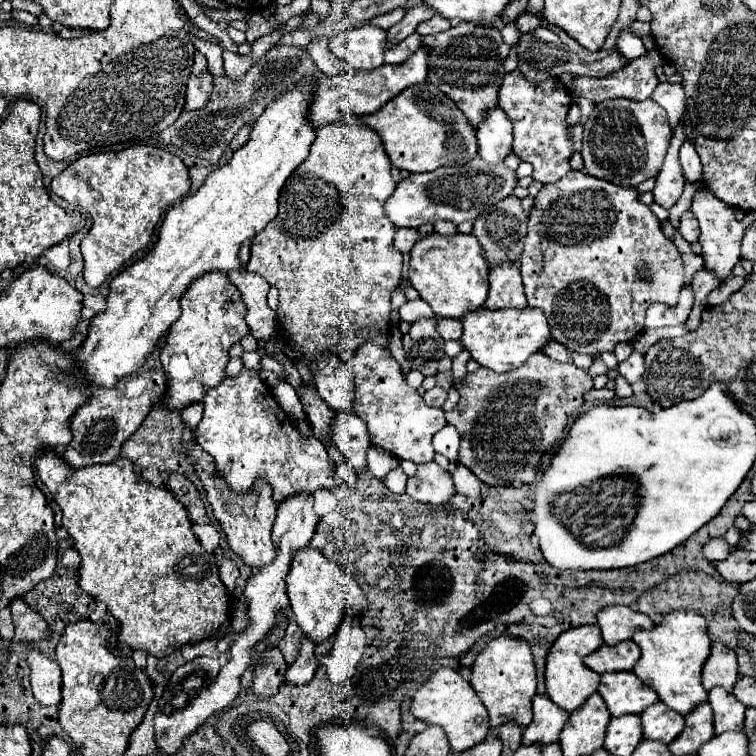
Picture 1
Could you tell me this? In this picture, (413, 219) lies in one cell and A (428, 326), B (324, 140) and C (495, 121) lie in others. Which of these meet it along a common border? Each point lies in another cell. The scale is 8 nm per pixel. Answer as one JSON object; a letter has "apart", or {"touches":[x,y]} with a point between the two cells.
{"A":"apart","B":{"touches":[384,209]},"C":{"touches":[487,162]}}

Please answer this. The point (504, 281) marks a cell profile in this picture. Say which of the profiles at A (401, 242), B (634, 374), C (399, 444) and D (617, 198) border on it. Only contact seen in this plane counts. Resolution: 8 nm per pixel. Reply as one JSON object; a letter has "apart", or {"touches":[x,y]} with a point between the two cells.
{"A":"apart","B":"apart","C":"apart","D":{"touches":[522,284]}}

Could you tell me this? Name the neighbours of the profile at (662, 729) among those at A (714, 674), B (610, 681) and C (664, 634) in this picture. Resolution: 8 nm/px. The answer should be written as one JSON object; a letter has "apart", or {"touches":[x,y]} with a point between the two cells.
{"A":"apart","B":{"touches":[649,705]},"C":{"touches":[671,708]}}

